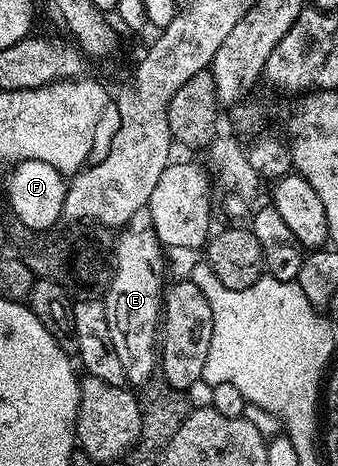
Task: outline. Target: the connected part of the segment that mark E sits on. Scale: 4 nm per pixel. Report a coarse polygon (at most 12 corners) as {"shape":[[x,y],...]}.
{"shape":[[147,211],[114,241],[106,294],[124,380],[158,369],[166,292],[163,252]]}

